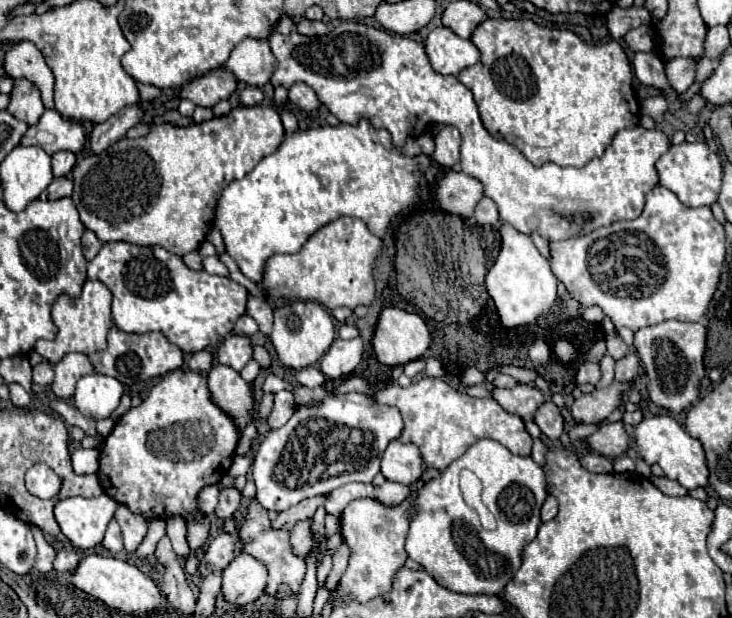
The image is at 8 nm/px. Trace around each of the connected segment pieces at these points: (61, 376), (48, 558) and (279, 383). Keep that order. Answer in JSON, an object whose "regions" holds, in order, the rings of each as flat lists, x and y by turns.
{"regions":[[[66,354,56,366,54,366,54,382,52,382,52,390,58,398,62,400,70,400,74,396,74,388,76,382,94,372,94,366,90,364,88,356,84,354]],[[36,526,32,528,34,532,34,540,36,540,36,546,38,546,38,558,36,558,36,570,38,572,50,572,52,570,52,562,54,562,54,548,52,544,44,538,42,530,38,530]],[[272,367,267,368,265,370,265,373,266,373,266,380,262,388,264,393,268,393,268,392,277,393,281,390,291,391,293,389,291,383,279,379,279,377,274,374]]]}

